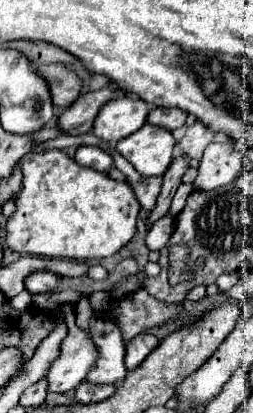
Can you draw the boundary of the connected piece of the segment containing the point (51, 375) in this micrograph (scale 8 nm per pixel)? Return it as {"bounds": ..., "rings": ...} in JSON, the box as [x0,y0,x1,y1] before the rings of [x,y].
{"bounds":[47,321,99,393],"rings":[[[75,321],[67,323],[69,333],[61,343],[61,355],[51,363],[47,371],[49,391],[67,393],[75,389],[99,357],[99,349],[93,343],[91,333],[79,329]]]}

